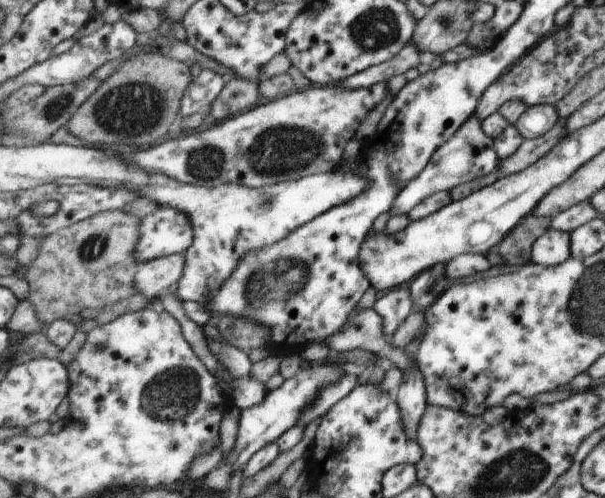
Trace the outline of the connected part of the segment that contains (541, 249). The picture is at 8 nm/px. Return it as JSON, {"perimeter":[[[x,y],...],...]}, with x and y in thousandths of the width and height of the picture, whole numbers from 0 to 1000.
{"perimeter":[[[906,458],[878,500],[878,522],[894,534],[917,534],[942,516],[942,472],[927,458]]]}

